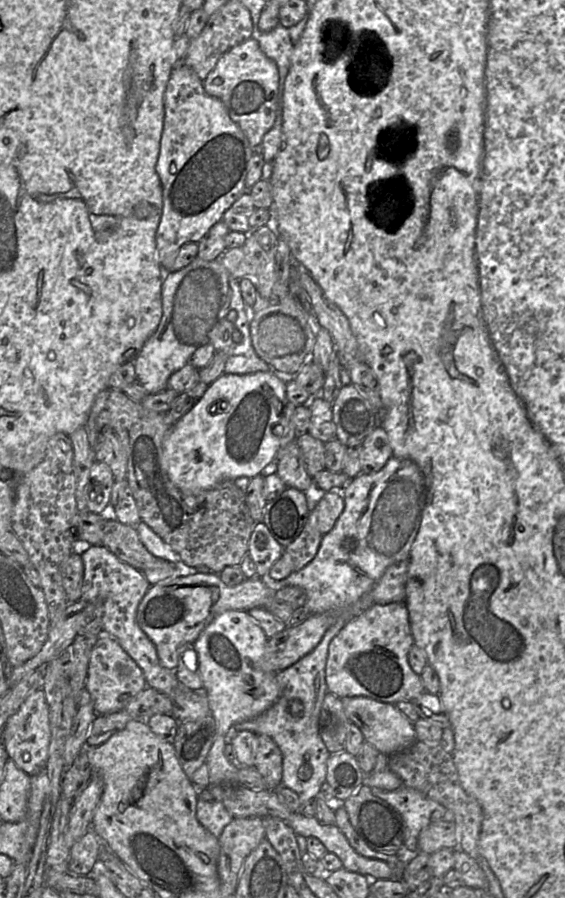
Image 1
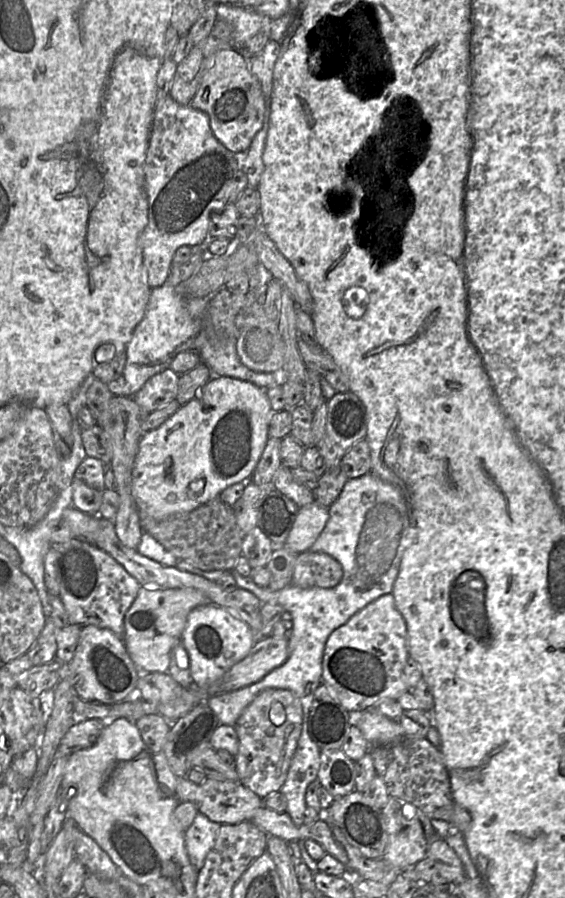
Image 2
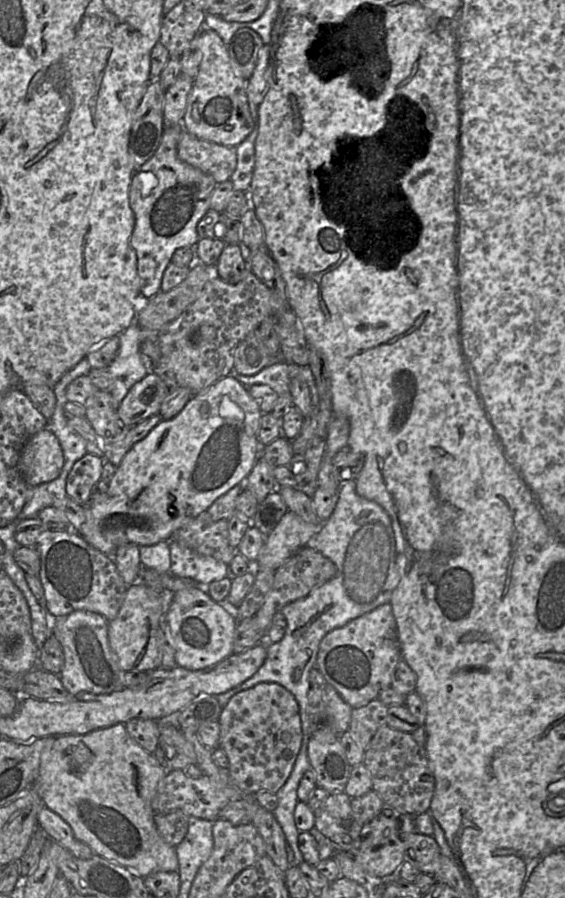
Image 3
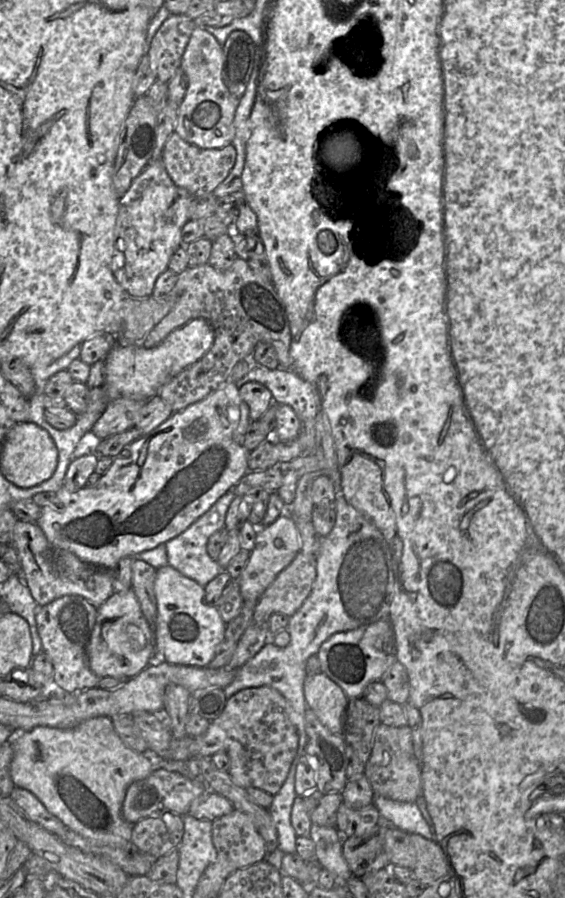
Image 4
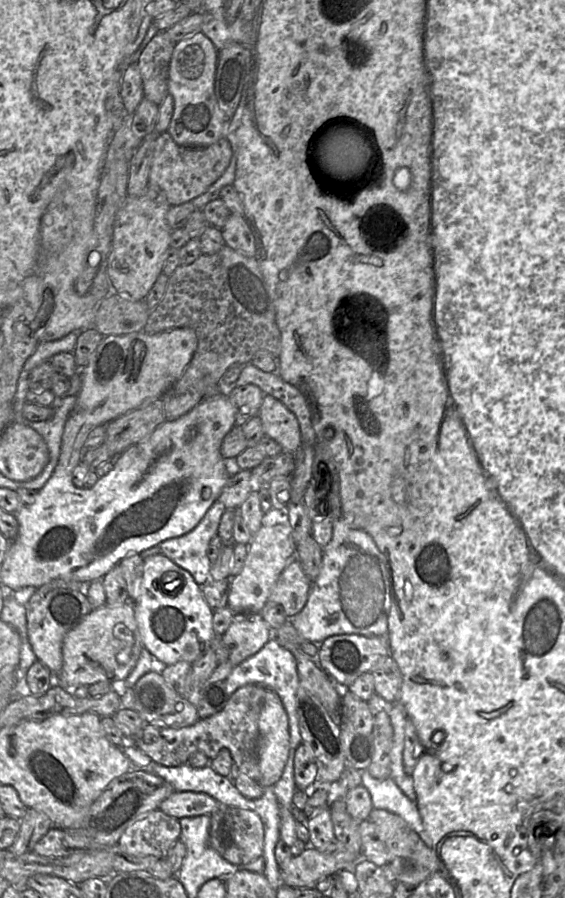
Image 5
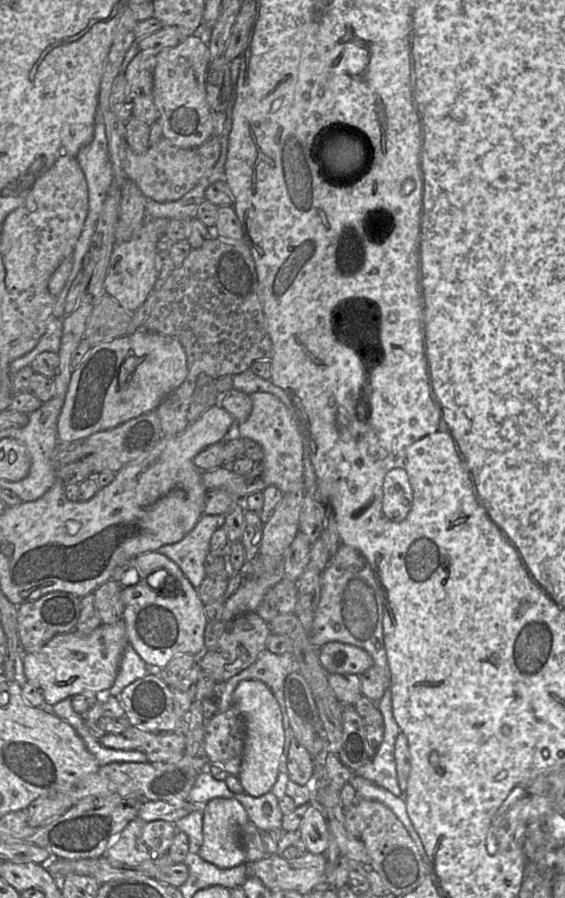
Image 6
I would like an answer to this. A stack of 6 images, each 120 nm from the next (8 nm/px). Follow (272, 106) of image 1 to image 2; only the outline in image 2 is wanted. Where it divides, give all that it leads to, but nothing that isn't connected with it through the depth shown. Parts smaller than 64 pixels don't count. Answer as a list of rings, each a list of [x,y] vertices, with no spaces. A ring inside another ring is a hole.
[[[226,47],[215,53],[189,104],[208,115],[214,136],[234,153],[249,148],[254,136],[263,126],[266,112],[261,83],[250,70],[249,58],[233,47]]]

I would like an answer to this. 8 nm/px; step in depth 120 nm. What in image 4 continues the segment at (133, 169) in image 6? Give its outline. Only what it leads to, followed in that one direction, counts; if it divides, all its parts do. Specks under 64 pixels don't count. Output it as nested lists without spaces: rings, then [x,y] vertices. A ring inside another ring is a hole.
[[[173,132],[163,148],[161,159],[168,175],[178,187],[186,189],[193,197],[201,197],[212,193],[227,178],[236,162],[236,156],[233,144],[219,149],[202,149]]]

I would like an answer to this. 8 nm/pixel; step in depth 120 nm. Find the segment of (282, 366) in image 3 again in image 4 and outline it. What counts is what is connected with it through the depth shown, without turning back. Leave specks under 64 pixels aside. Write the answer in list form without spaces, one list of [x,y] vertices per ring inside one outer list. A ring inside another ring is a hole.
[[[258,365],[235,382],[240,387],[247,382],[259,382],[272,393],[274,403],[289,405],[299,420],[312,421],[319,412],[319,395],[311,383],[292,369],[268,369]]]

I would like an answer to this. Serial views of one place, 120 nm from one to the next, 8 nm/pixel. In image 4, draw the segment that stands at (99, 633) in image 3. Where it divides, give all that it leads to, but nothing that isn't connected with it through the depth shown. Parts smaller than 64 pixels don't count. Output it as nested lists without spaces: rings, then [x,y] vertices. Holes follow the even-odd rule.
[[[66,595],[46,605],[40,606],[36,613],[37,629],[42,640],[42,651],[50,657],[53,664],[53,681],[67,693],[76,694],[87,689],[97,688],[101,680],[101,678],[91,670],[88,656],[88,644],[96,623],[97,609],[98,608],[81,596]]]

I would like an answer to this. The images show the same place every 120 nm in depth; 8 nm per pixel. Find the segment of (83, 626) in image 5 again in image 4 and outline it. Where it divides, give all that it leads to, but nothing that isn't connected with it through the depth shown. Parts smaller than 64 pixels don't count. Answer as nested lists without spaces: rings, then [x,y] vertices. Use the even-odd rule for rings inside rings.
[[[130,588],[125,592],[114,593],[97,609],[96,623],[88,644],[91,670],[100,678],[133,678],[150,665],[154,653],[154,631],[144,617],[134,591]]]

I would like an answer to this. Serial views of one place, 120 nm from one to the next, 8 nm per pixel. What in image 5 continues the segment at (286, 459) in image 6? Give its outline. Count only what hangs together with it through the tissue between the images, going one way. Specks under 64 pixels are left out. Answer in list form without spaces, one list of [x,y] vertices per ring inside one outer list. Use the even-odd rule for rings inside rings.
[[[264,395],[257,416],[261,419],[266,436],[275,440],[283,449],[283,453],[294,455],[302,444],[300,426],[295,415],[284,404],[270,395]]]

